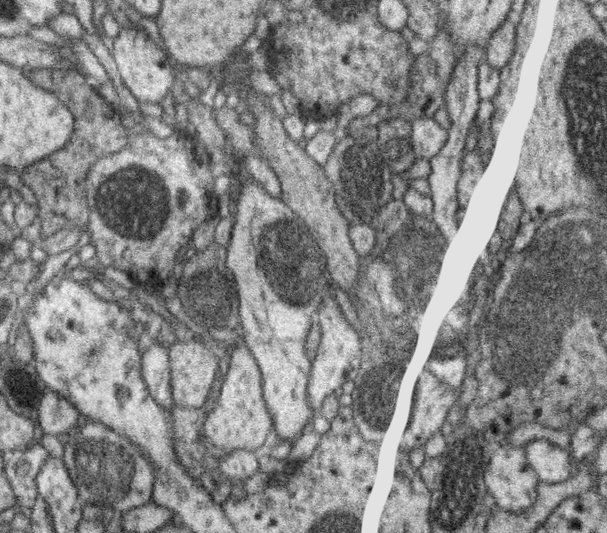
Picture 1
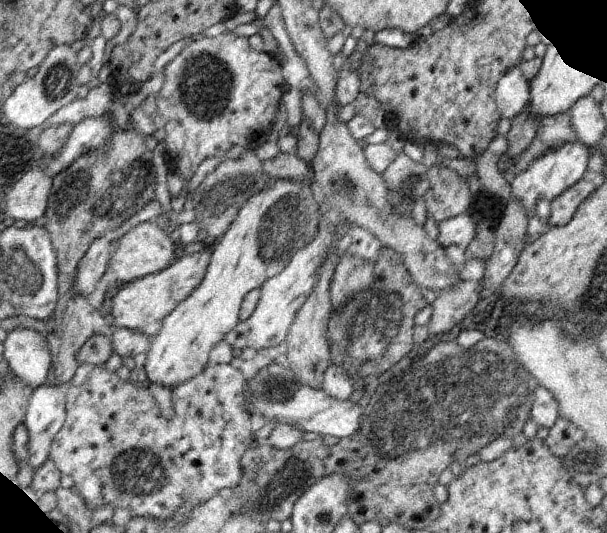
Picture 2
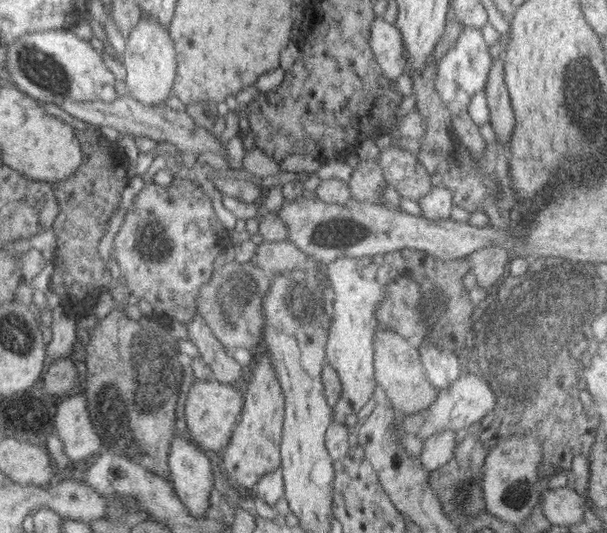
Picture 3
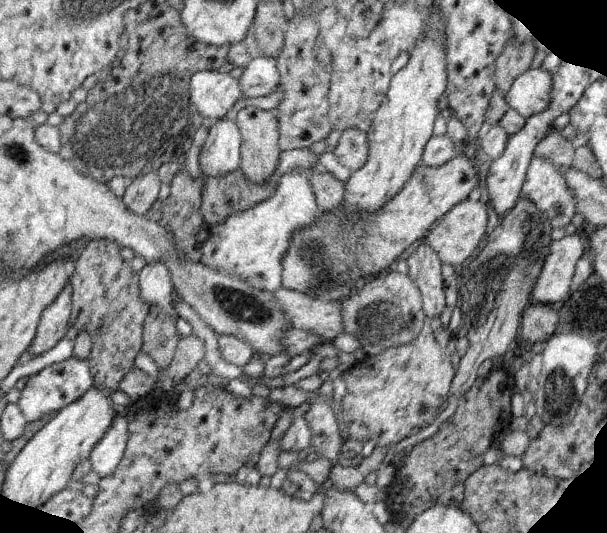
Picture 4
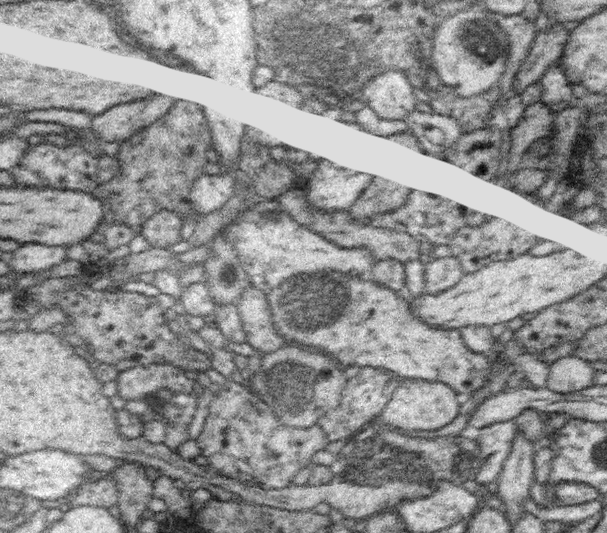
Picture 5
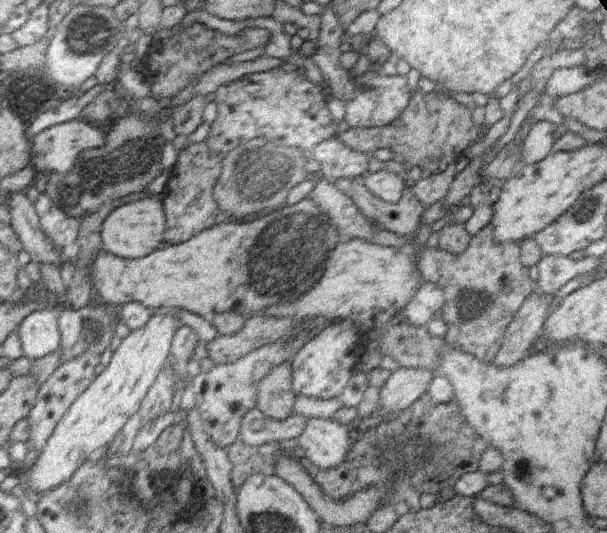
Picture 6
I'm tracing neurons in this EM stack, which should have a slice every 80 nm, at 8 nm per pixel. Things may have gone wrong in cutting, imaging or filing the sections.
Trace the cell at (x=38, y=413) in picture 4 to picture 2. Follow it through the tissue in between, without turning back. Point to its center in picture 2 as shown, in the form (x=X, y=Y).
(x=548, y=177)

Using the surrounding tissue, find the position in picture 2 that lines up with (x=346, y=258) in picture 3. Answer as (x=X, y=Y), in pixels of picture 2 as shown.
(x=341, y=218)

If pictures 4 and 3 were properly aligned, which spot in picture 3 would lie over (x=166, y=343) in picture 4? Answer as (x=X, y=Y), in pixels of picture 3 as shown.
(x=391, y=169)

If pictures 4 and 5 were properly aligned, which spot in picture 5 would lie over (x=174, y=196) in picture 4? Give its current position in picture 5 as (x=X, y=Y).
(x=277, y=166)

